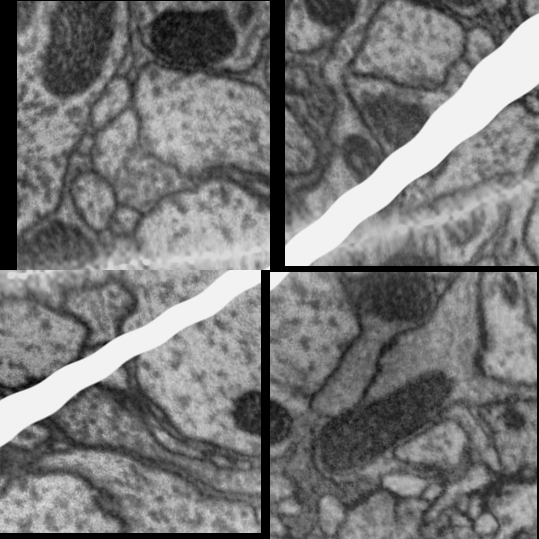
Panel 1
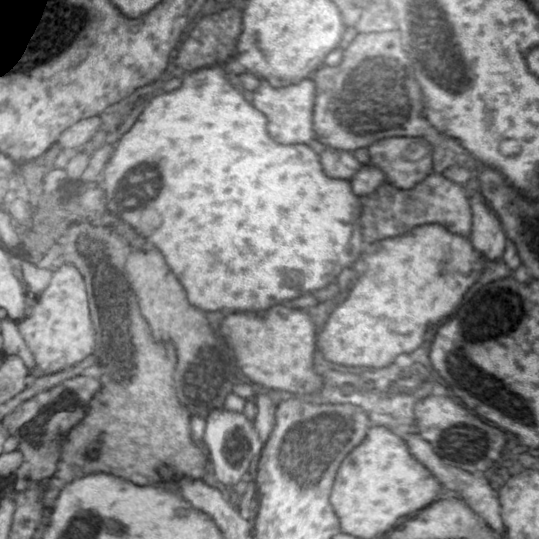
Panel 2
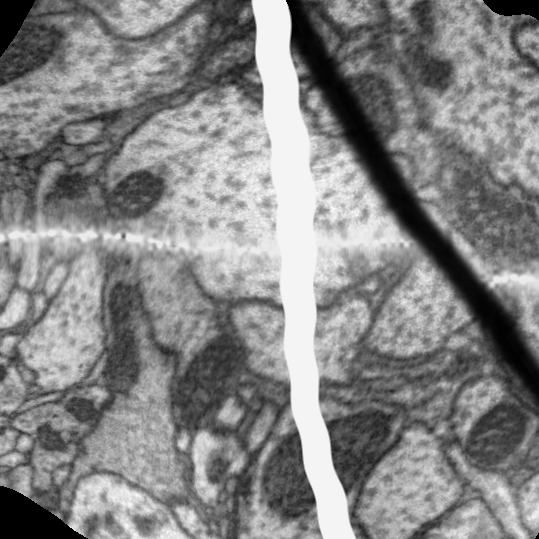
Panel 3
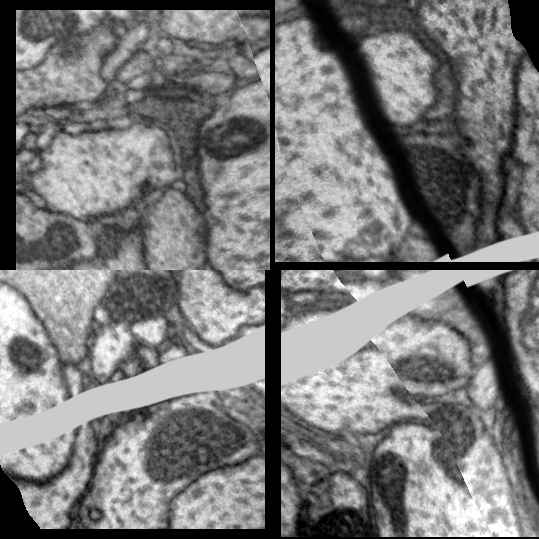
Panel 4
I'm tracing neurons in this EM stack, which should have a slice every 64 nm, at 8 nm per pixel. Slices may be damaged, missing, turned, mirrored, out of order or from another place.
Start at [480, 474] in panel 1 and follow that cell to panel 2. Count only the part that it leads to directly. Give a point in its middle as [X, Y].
[7, 294]

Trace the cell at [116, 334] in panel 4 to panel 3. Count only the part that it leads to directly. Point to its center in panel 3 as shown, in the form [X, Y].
[210, 462]

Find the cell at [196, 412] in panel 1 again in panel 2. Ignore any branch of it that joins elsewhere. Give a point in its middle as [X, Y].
[243, 216]

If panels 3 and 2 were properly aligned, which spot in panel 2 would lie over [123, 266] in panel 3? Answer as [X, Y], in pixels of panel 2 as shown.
[109, 270]

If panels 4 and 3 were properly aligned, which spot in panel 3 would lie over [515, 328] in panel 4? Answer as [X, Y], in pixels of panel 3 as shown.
[493, 143]

